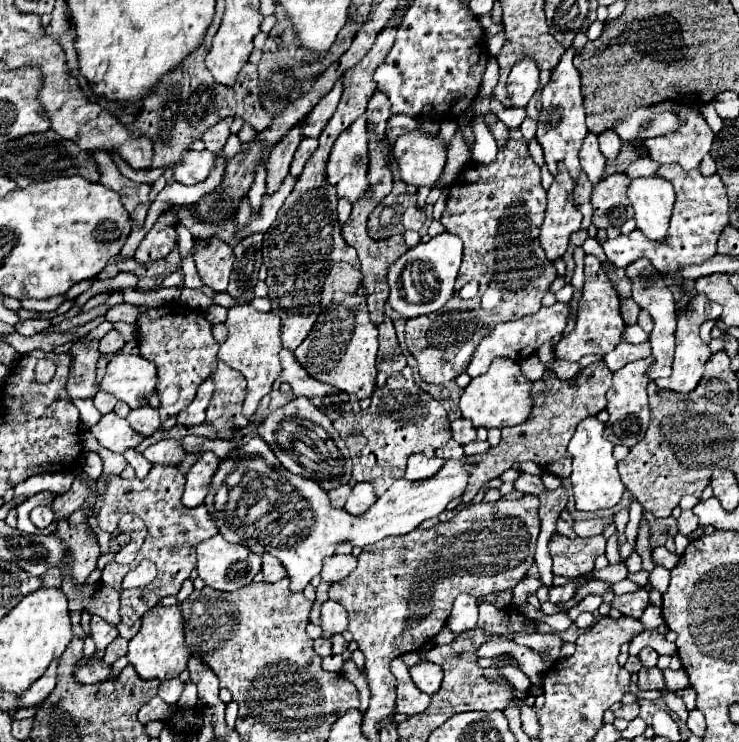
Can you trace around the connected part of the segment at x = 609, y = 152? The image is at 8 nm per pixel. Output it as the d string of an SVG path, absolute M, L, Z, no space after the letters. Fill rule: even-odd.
M606 129L604 133L598 135L598 139L600 139L600 151L604 153L604 157L614 159L620 149L620 137L612 129Z

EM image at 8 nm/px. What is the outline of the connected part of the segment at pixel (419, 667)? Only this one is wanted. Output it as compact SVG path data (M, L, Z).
M420 649L420 661L410 667L410 675L412 675L412 681L416 683L416 687L420 687L424 693L432 695L438 691L440 683L442 683L442 669L440 665L434 665L430 661L424 659L428 649Z

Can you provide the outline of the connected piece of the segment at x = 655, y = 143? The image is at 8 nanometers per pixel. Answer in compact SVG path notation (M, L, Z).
M682 105L676 113L684 121L682 127L674 133L646 139L644 145L654 161L678 163L684 171L692 171L698 169L702 157L710 151L714 133L696 109Z

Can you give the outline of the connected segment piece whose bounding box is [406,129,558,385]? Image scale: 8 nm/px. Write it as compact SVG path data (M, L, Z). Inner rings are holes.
M520 129L510 131L510 141L506 147L498 151L498 157L490 165L468 163L456 177L454 185L450 187L450 195L446 201L446 209L442 213L442 225L448 233L456 233L464 243L464 259L460 265L460 273L456 277L456 293L452 299L434 313L420 315L406 321L406 347L412 357L418 361L418 373L426 383L444 385L454 381L460 373L466 371L468 363L472 361L472 353L476 345L496 327L496 323L514 321L526 315L536 313L542 307L542 297L550 289L552 281L556 279L556 267L552 261L546 259L544 249L540 247L538 233L544 221L546 211L546 189L540 185L540 167L528 155L528 143L522 141ZM476 281L480 285L478 295L474 299L460 299L458 291L468 283Z

